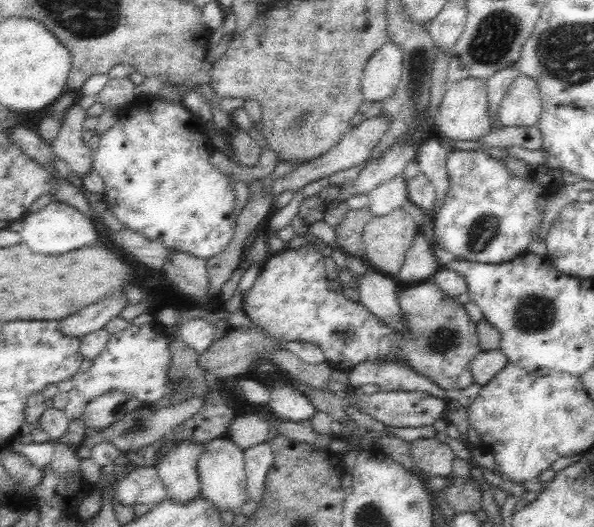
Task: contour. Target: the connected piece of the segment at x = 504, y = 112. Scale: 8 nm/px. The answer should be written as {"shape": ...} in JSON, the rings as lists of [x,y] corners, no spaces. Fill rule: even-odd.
{"shape":[[[519,75],[510,84],[499,105],[499,123],[504,127],[536,127],[542,109],[537,83]]]}

